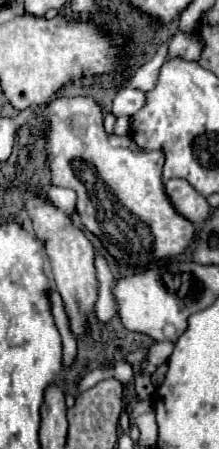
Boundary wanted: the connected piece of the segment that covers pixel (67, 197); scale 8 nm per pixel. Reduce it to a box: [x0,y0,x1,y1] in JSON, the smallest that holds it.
[46,186,76,214]

